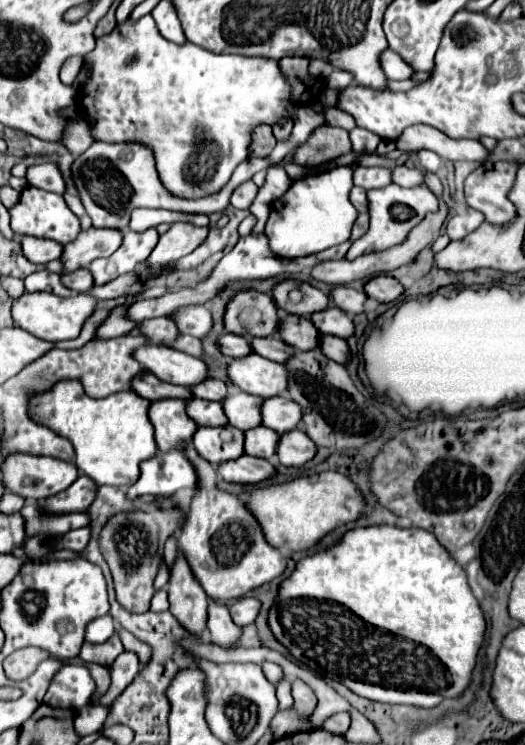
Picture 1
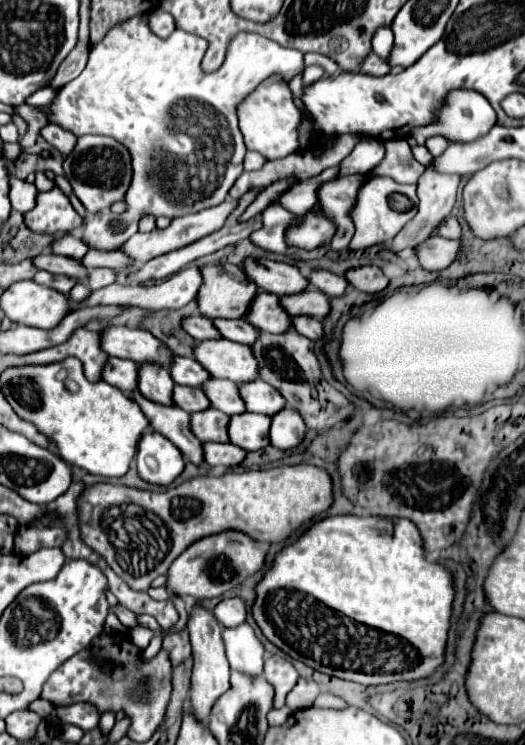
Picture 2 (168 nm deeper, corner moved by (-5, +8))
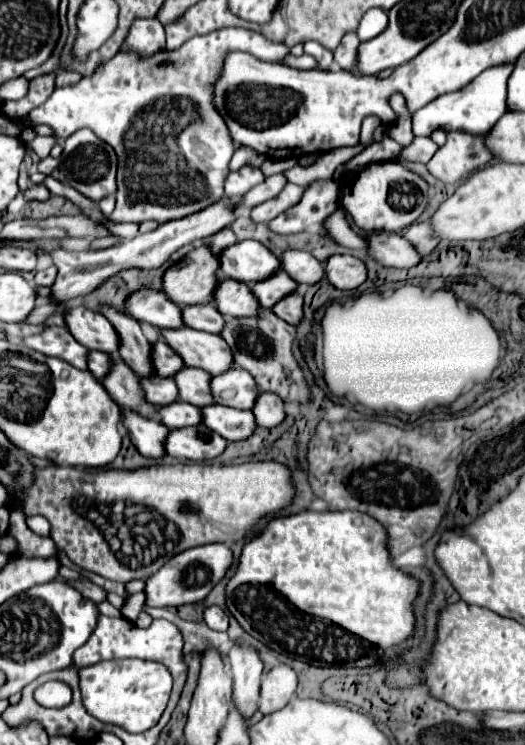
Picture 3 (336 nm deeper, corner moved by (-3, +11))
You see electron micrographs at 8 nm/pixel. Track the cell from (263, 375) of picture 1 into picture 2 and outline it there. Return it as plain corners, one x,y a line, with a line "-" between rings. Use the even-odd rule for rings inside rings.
207,339
197,341
193,353
195,359
213,377
229,379
235,383
247,383
257,379
257,359
243,343
233,343
227,339

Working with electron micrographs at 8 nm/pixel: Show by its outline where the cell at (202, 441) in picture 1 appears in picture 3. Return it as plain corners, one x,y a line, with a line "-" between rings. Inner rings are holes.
175,402
159,408
159,416
169,430
179,430
187,426
199,426
203,422
203,414
199,406
187,402

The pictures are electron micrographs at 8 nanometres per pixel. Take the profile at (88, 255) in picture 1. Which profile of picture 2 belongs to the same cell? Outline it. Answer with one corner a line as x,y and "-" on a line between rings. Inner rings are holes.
137,15
125,23
119,23
115,25
105,37
101,43
93,45
91,51
89,51
89,63
85,67
85,71
73,79
71,83
63,85
59,91
57,91
57,99
45,107
41,107
39,111
43,111
47,115
47,121
49,123
57,123
59,127
65,127
69,129
69,133
73,135
85,135
85,133
91,133
91,135
105,135
105,137
113,137
117,139
121,145
127,147
129,155
131,155
131,165
133,165
133,177
131,177
131,199
127,197
125,203
127,203
127,209
117,215
117,213
111,213
111,211
99,211
97,215
89,217
87,223
85,223
85,229
83,229
83,241
91,247
91,249
101,249
101,251
113,251
117,249
125,239
129,239
131,235
137,233
137,223
151,215
151,217
167,217
167,219
175,219
175,217
181,217
181,215
189,215
189,213
197,213
197,211
203,211
203,209
209,209
213,205
219,205
221,201
225,201
225,197
229,195
229,189
233,187
235,179
243,173
243,157
245,157
245,143
243,143
243,135
239,133
239,127
237,127
237,105
263,81
267,79
269,75
273,73
279,73
285,81
291,81
297,73
303,71
303,53
297,51
297,49
287,49
287,47
281,47
279,43
275,41
269,41
267,37
261,37
257,33
247,33
247,39
245,39
245,33
241,35
235,35
227,47
227,57
225,57
225,63
221,65
221,69
217,73
203,73
201,69
201,59
207,51
207,43
205,39
201,37
195,37
191,33
185,33
185,31
173,31
167,39
159,39
151,33
151,29
147,27
147,15

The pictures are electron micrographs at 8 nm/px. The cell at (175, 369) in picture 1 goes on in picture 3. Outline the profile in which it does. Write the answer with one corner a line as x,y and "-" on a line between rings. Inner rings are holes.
75,306
65,312
65,320
67,328
71,330
77,342
87,346
89,350
99,350
117,356
119,352
117,330
103,314
87,310
85,306

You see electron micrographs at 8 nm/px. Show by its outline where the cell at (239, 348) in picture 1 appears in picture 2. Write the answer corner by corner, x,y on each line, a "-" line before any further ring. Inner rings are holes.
191,315
191,317
185,317
181,321
181,327
183,331
187,331
193,339
197,341
203,341
203,339
219,339
219,331
213,327
213,323
203,317
203,315

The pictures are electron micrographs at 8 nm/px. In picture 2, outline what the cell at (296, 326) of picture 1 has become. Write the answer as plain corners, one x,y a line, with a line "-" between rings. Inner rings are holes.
257,291
253,303
249,305
249,315
245,321
249,321
255,329
267,333
283,333
291,327
291,317
285,315
277,295
267,291

